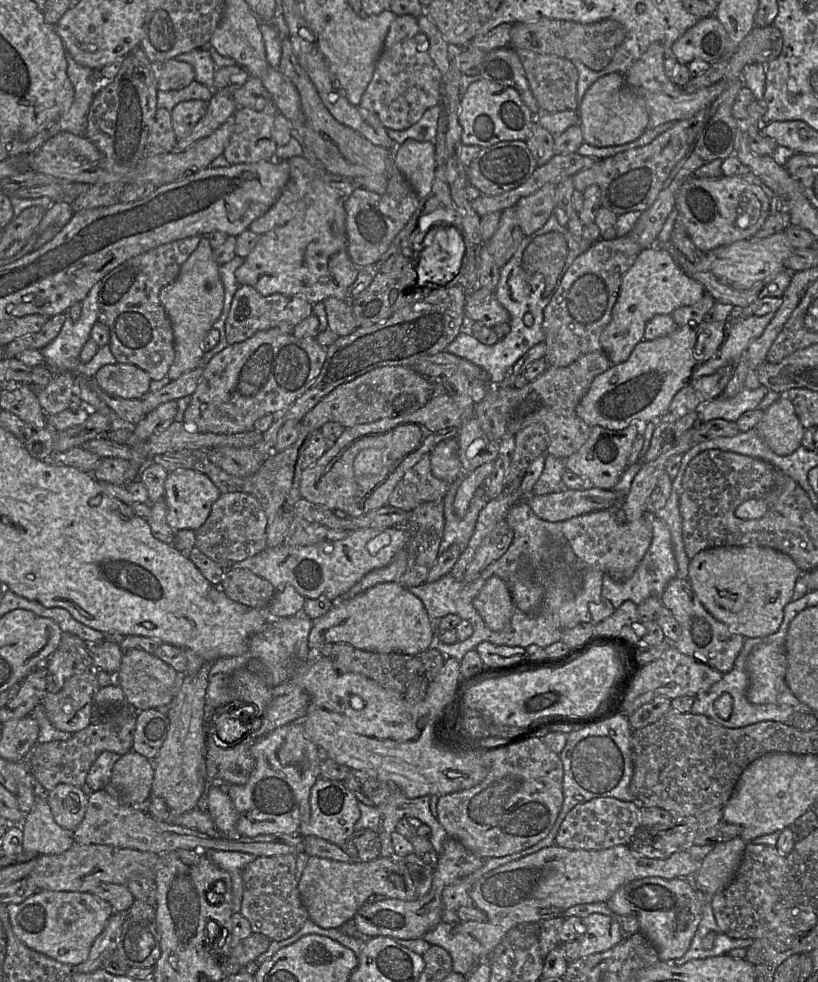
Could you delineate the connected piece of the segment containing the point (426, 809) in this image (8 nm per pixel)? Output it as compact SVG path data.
M393 788L389 797L378 806L372 807L358 801L358 808L361 816L355 824L355 831L365 829L375 831L381 840L380 857L396 858L392 846L391 835L396 830L396 825L401 819L415 817L418 818L423 824L426 824L431 828L429 840L435 851L439 854L443 850L443 844L449 835L438 819L432 815L430 810L430 799L430 795L425 795L418 798L408 798L400 789Z

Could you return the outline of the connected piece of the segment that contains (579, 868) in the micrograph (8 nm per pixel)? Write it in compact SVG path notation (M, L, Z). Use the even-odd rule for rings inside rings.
M556 845L546 847L536 853L500 866L481 877L471 888L475 907L487 915L485 922L464 921L454 925L453 934L468 933L482 945L482 960L503 940L513 927L530 922L542 922L564 915L569 908L588 903L606 902L622 885L647 878L660 877L666 880L694 876L701 866L701 861L694 859L687 850L673 853L667 859L648 858L628 845L618 845L603 850L571 850Z

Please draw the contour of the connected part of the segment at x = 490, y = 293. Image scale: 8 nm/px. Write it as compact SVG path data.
M482 287L467 293L464 311L467 322L479 322L489 327L508 323L510 319L509 312L498 302L495 291Z

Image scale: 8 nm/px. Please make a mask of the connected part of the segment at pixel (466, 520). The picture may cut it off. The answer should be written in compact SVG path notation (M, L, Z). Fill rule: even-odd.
M462 470L458 478L450 484L443 499L445 525L443 538L439 546L439 555L452 544L458 544L463 551L466 549L474 533L479 513L489 501L484 485L480 486L477 488L465 515L458 517L454 513L453 502L464 475L465 473Z

